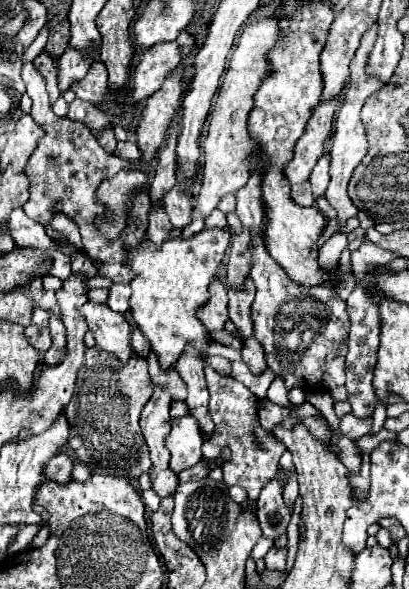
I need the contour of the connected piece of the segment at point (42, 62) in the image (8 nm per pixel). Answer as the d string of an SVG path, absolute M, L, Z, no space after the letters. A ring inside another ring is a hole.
M41 52L35 60L33 60L35 68L43 74L43 78L47 80L47 92L49 92L49 102L55 104L55 100L59 98L59 88L57 88L57 68L53 64L53 60L49 58L49 54Z

